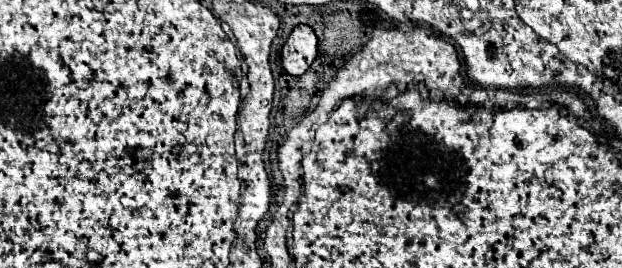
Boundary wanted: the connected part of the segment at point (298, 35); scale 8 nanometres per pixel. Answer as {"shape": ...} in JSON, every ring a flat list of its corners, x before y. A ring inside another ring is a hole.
{"shape":[[300,24,292,30,290,38,282,48,282,66,292,76,302,76,316,58,316,34,310,26]]}

